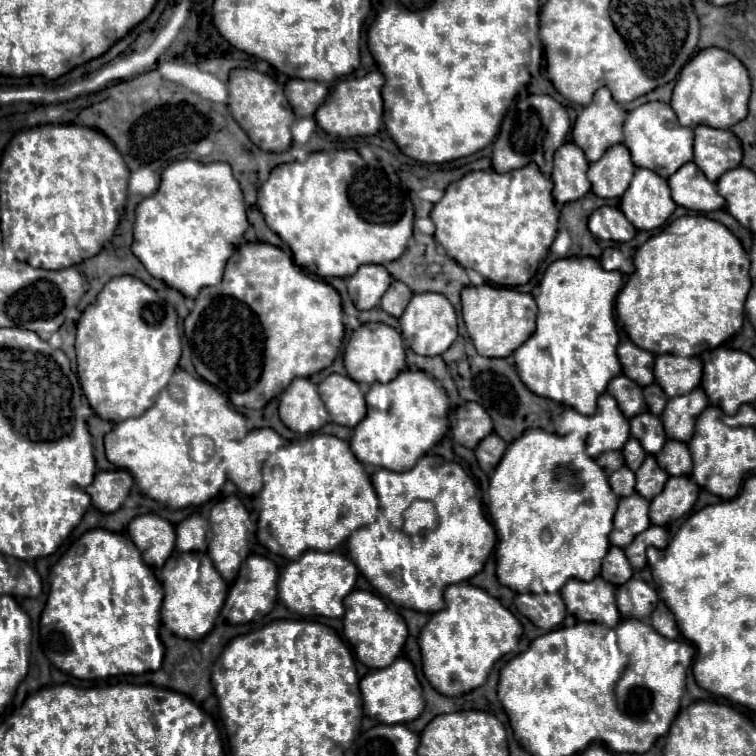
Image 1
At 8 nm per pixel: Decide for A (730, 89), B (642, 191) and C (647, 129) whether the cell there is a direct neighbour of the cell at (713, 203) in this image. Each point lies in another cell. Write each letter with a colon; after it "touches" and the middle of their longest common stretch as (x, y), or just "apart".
A: apart
B: touches (670, 192)
C: touches (679, 168)

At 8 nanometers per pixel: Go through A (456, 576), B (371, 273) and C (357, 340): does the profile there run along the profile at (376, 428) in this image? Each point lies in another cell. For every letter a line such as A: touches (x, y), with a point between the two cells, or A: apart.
A: touches (406, 469)
B: apart
C: touches (388, 381)

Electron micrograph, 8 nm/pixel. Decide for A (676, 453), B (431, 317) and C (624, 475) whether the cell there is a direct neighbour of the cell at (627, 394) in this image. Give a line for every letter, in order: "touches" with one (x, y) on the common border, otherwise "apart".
A: apart
B: apart
C: apart

